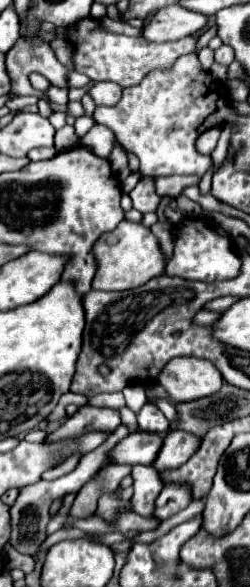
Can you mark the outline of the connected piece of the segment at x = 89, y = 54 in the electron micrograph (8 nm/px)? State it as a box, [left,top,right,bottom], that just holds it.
[67,17,197,87]

